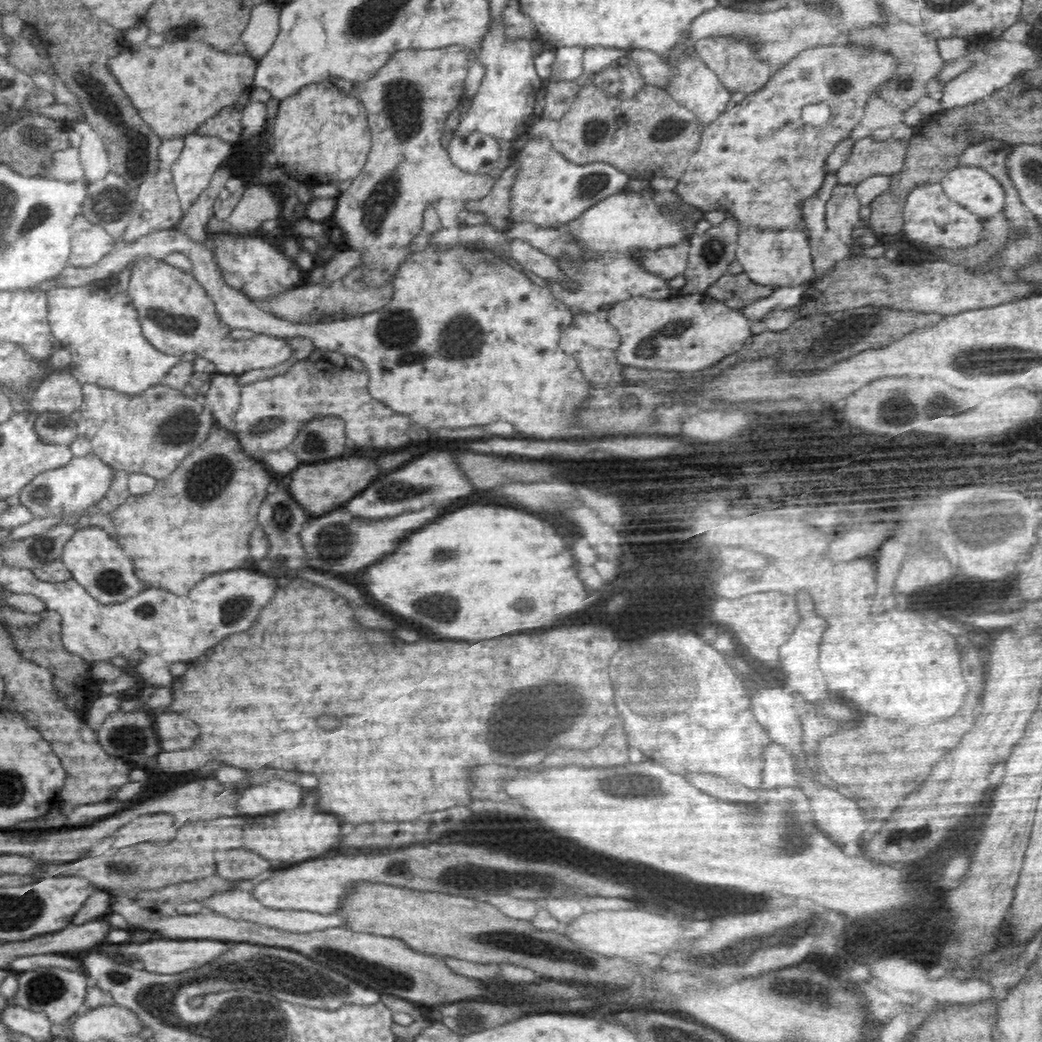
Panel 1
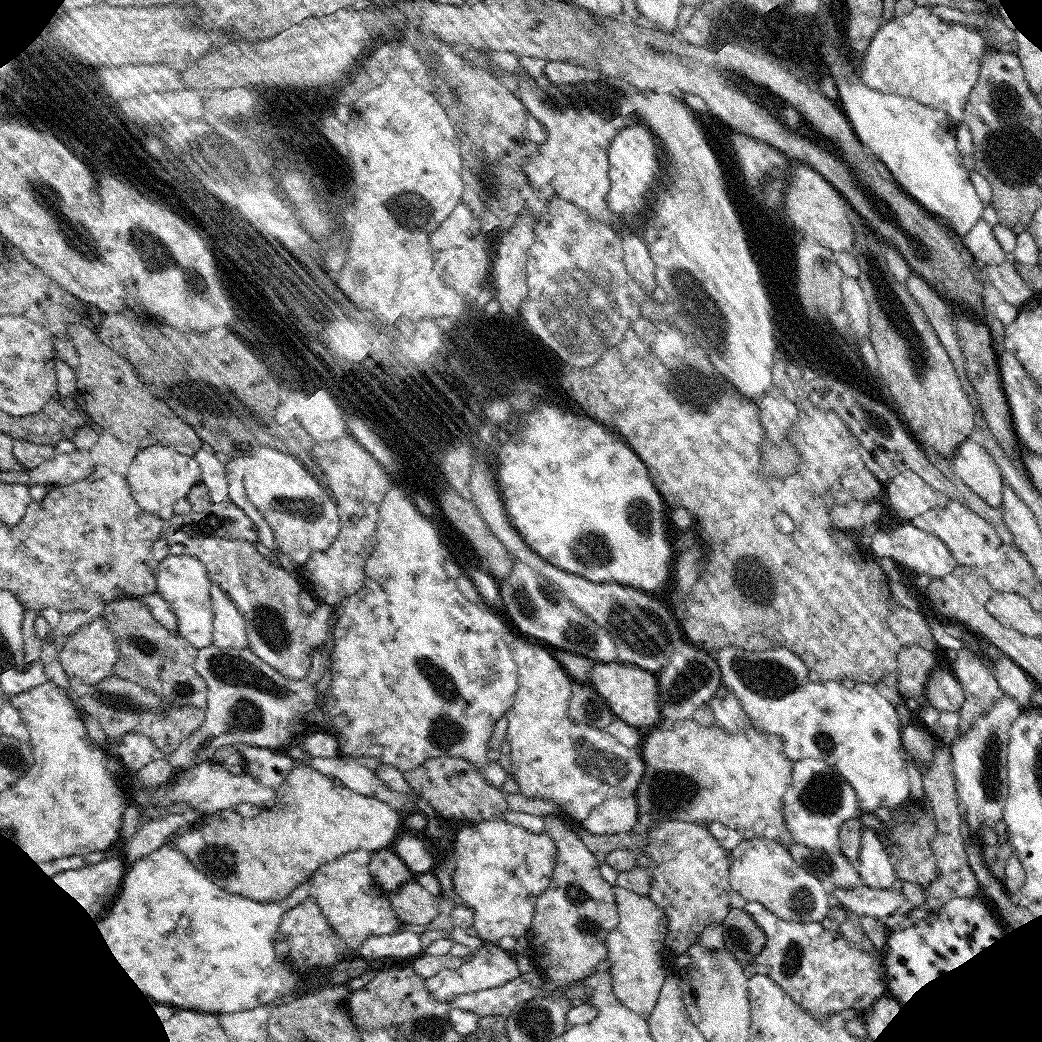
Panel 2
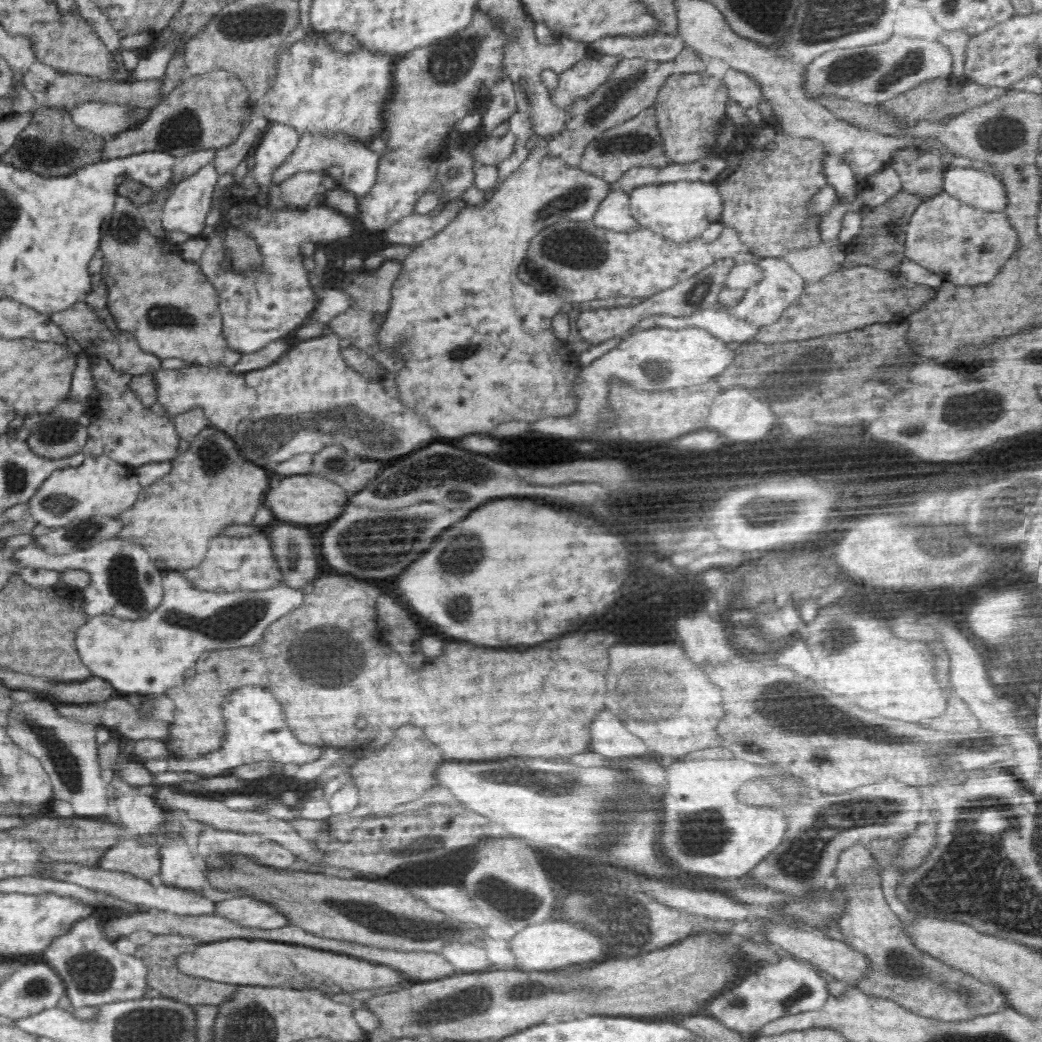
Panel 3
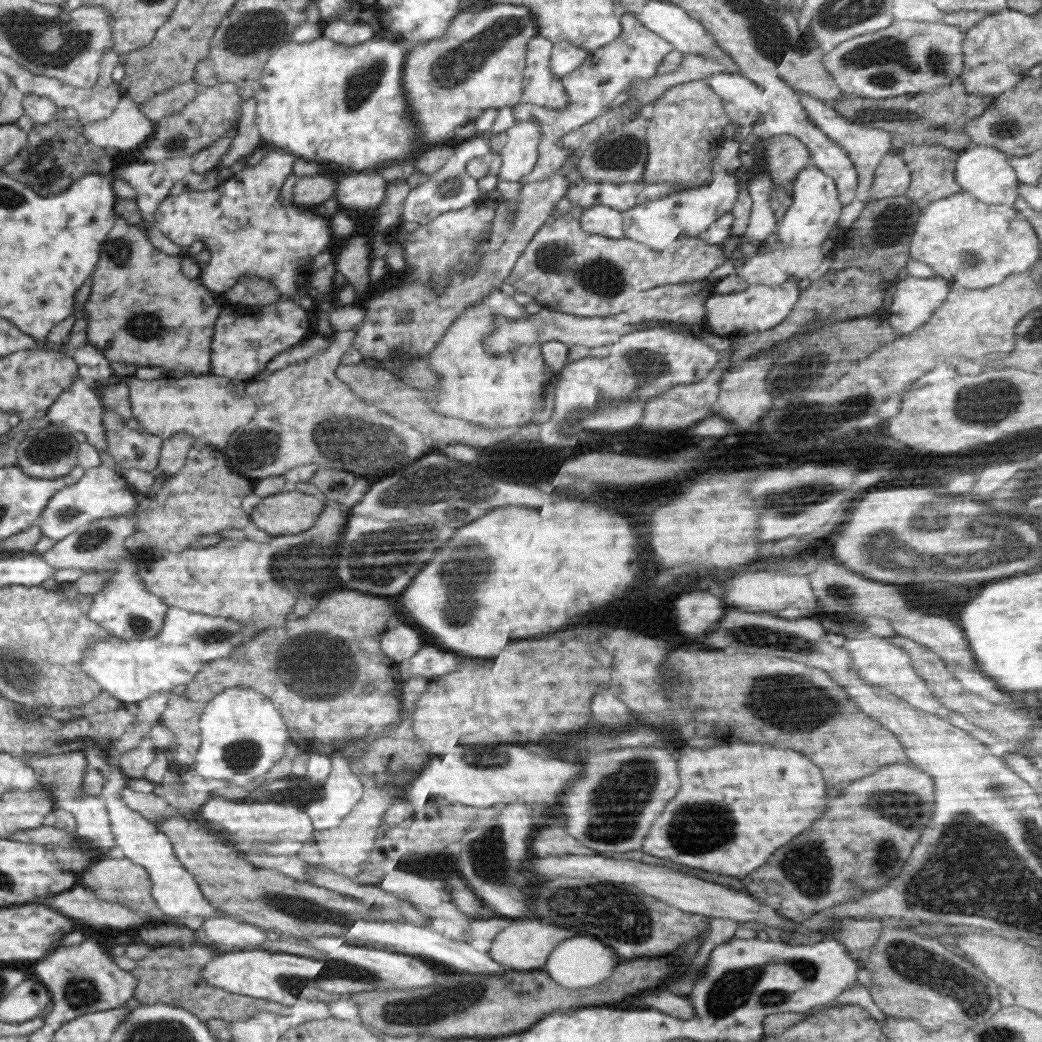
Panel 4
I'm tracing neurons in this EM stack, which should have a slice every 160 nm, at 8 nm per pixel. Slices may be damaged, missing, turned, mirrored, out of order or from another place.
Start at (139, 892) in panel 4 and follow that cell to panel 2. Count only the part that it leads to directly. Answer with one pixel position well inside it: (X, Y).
(1009, 608)

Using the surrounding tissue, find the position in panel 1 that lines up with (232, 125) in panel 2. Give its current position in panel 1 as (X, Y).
(1018, 545)

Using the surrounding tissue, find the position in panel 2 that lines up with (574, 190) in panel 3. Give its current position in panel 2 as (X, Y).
(235, 679)

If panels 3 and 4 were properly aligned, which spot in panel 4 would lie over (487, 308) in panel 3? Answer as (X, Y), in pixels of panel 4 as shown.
(482, 318)

